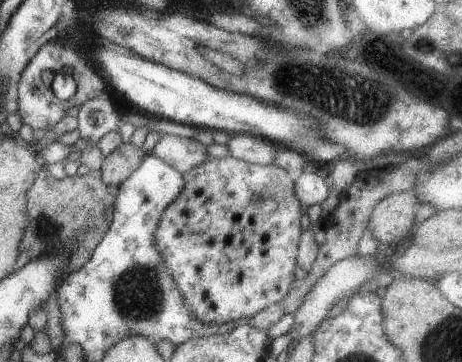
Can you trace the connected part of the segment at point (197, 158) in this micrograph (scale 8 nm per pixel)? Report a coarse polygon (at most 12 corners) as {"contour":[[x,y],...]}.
{"contour":[[165,134],[152,154],[179,173],[206,162],[207,146]]}

